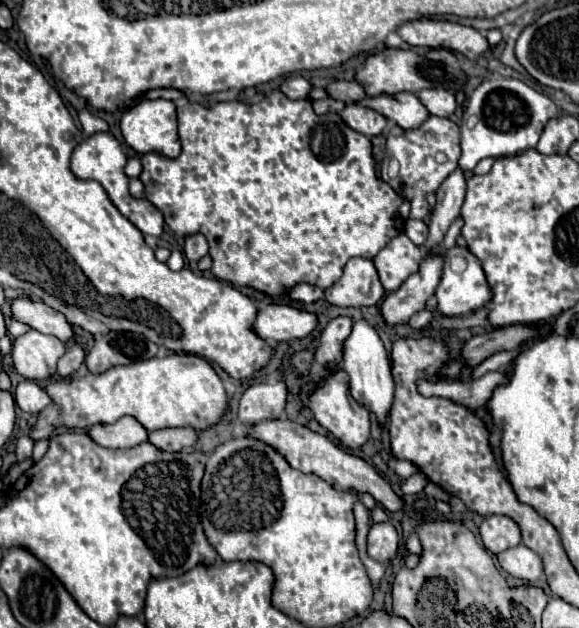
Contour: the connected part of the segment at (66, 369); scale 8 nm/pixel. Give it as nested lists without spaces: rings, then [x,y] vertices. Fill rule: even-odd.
[[[72,342],[70,346],[68,346],[68,350],[66,350],[66,354],[58,360],[58,374],[62,376],[62,378],[68,378],[68,376],[72,376],[78,368],[80,368],[80,364],[84,362],[84,348],[78,344],[78,342]]]

